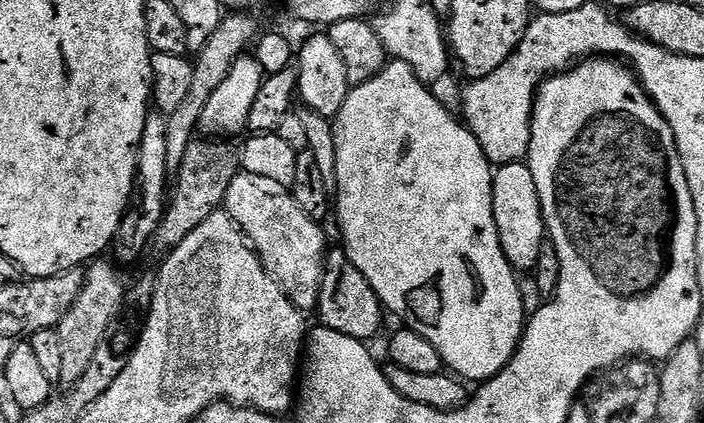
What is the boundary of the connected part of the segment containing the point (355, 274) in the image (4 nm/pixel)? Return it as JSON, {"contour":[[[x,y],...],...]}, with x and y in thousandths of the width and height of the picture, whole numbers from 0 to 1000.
{"contour":[[[487,591],[467,593],[460,626],[460,655],[455,678],[455,738],[453,764],[469,780],[480,780],[480,790],[491,790],[504,804],[528,809],[540,785],[540,764],[548,749],[547,730],[534,688],[520,667],[520,657],[494,617],[494,605]]]}

